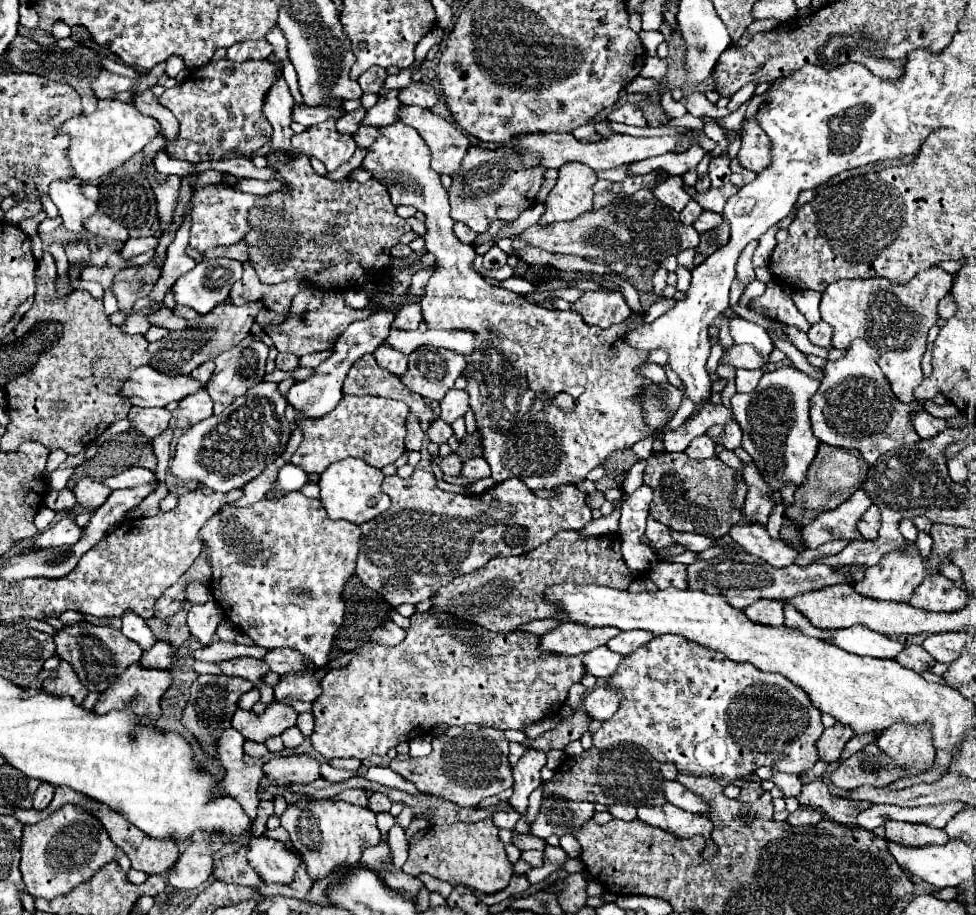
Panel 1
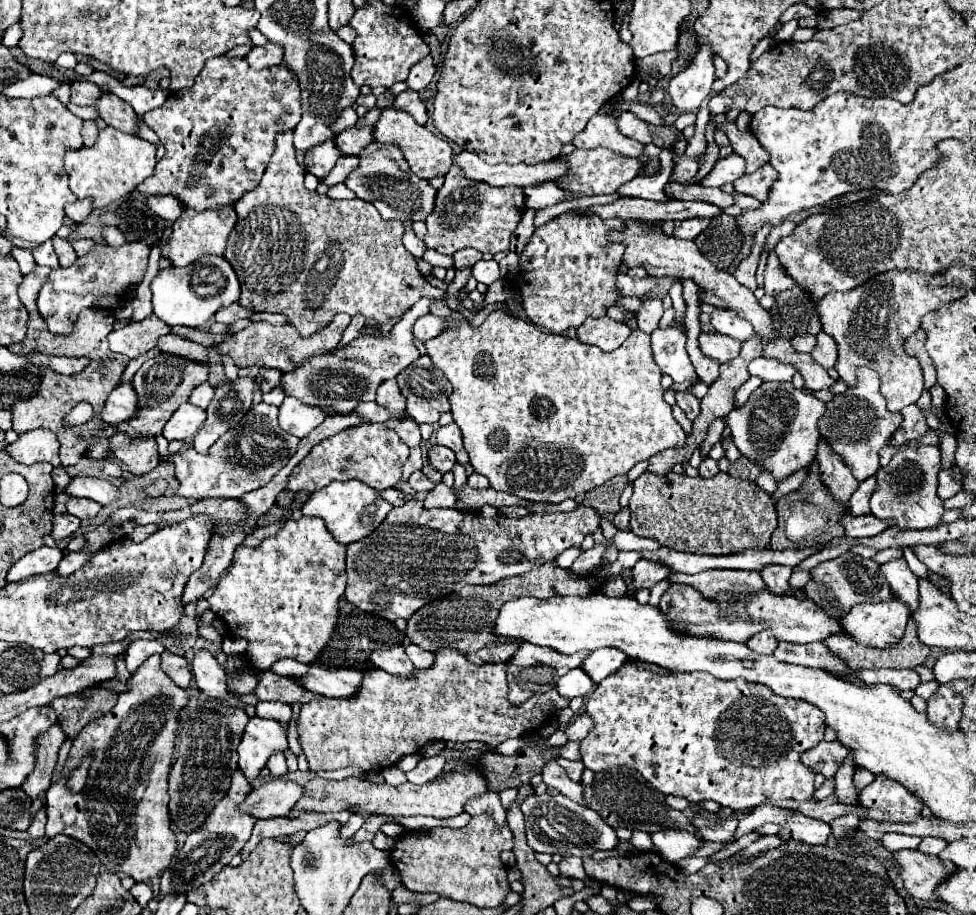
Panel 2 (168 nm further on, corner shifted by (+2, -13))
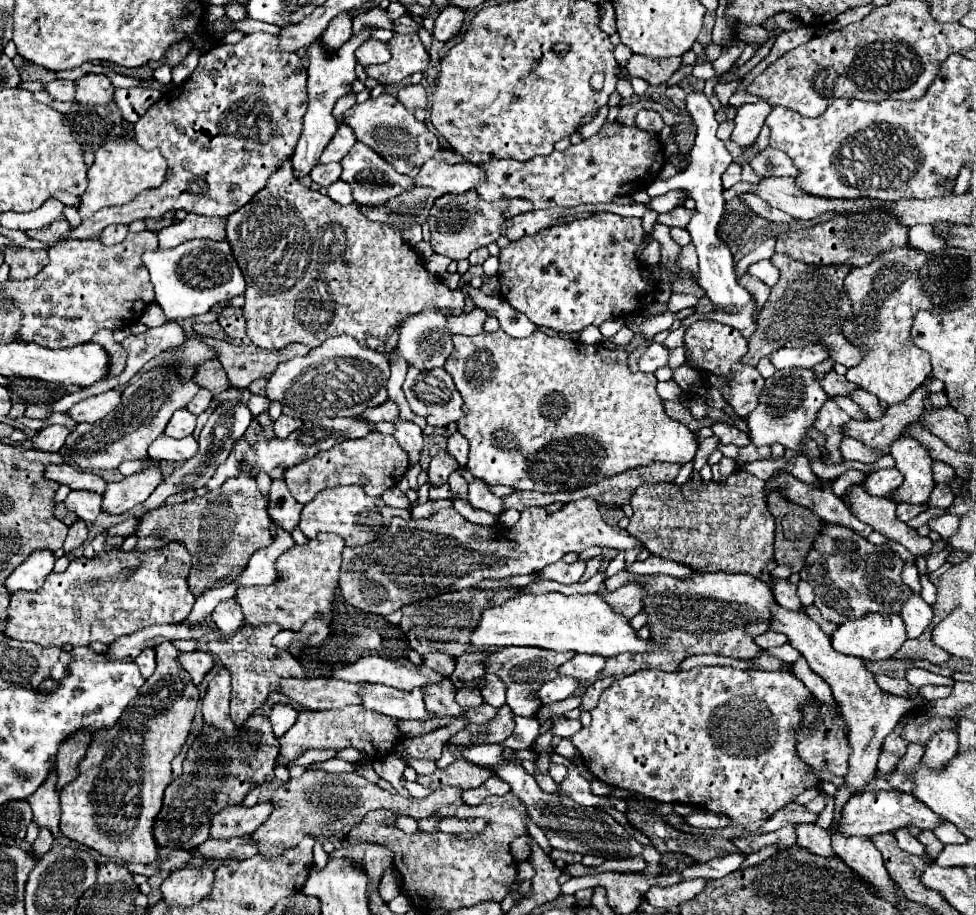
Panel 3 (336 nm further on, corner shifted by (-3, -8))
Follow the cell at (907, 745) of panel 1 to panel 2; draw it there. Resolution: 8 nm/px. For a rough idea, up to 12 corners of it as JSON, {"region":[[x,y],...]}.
{"region":[[884,775],[858,793],[866,819],[912,823],[918,797]]}

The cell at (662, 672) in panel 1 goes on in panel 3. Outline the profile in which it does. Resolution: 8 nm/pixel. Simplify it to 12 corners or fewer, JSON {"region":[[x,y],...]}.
{"region":[[639,670],[571,742],[597,780],[769,818],[817,774],[785,672]]}

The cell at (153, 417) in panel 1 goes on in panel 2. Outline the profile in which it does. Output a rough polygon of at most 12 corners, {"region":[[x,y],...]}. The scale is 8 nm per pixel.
{"region":[[154,437],[110,439],[116,459],[136,477],[160,463]]}

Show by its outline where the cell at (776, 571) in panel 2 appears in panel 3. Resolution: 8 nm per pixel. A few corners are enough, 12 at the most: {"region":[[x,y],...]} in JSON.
{"region":[[769,578],[773,596],[787,610],[801,608],[795,584]]}

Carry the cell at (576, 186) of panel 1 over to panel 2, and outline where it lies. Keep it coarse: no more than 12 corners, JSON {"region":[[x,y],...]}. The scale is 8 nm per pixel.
{"region":[[600,217],[534,231],[512,281],[562,335],[618,303],[626,247]]}

